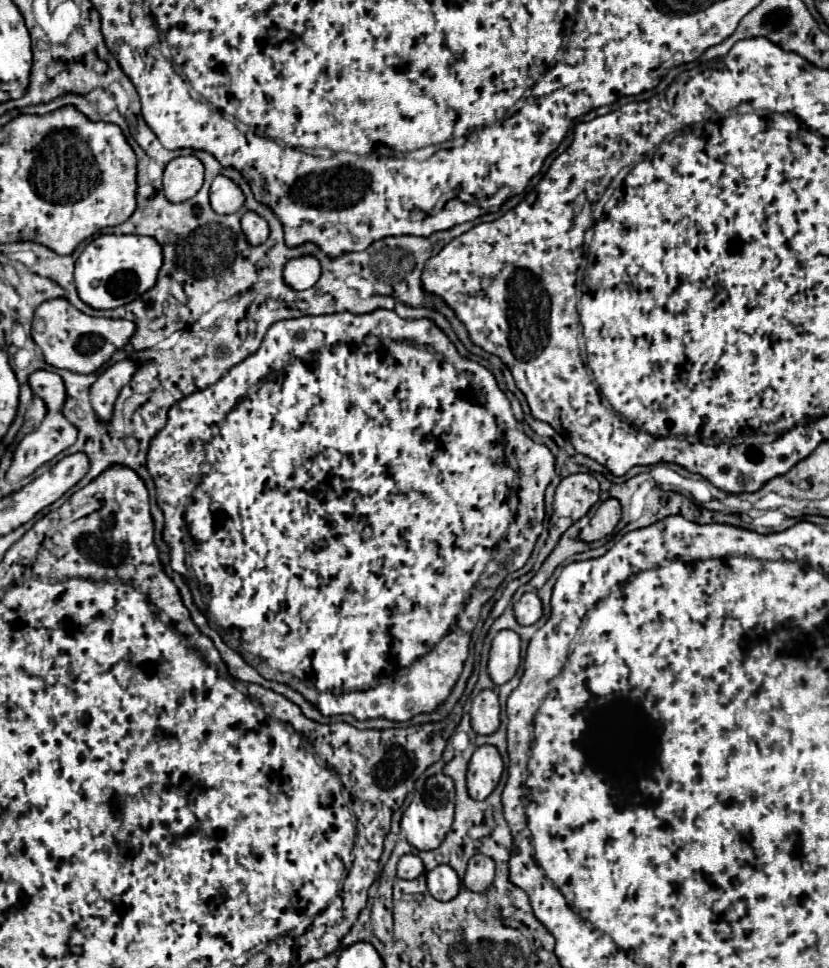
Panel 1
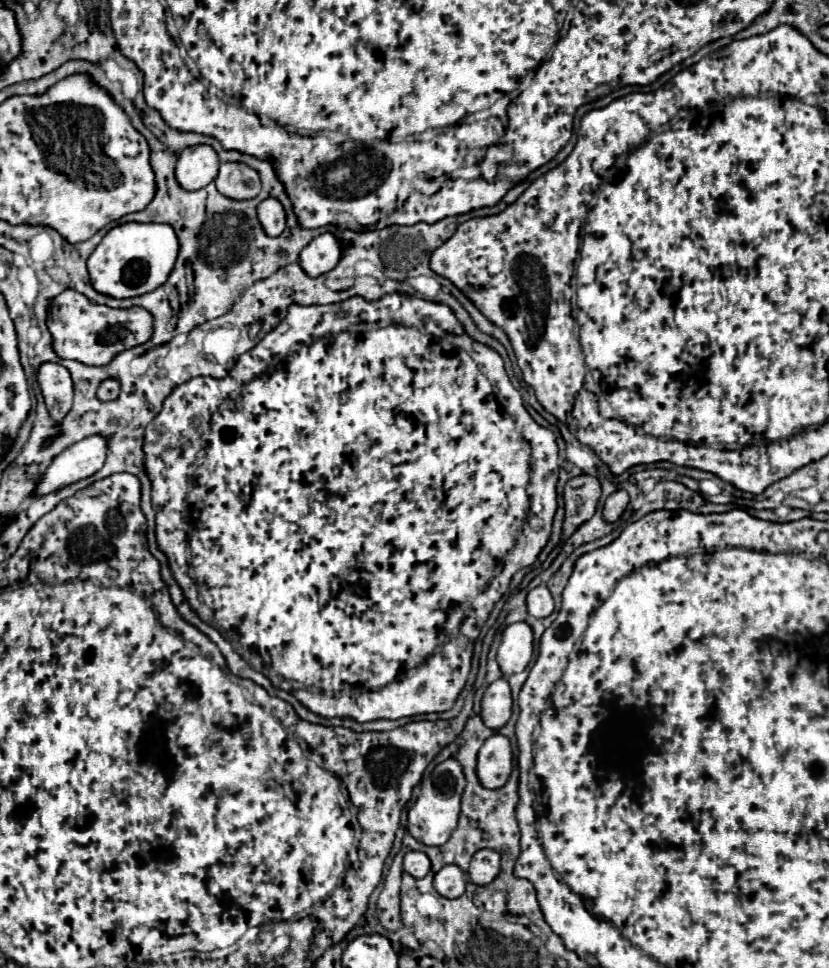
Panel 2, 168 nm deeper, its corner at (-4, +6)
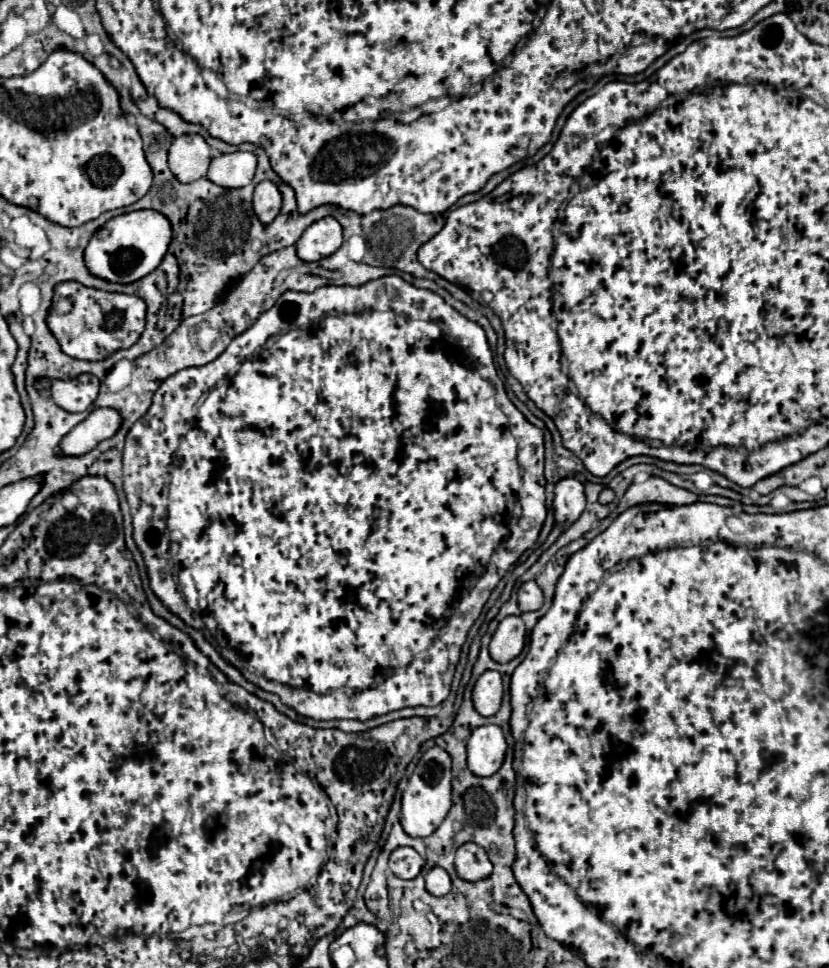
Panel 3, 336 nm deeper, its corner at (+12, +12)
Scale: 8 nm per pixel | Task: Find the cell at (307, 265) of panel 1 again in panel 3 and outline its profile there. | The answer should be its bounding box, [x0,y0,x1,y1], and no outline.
[296,217,342,261]

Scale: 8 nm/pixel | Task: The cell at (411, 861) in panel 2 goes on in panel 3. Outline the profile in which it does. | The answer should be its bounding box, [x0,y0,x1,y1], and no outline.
[388,847,424,879]

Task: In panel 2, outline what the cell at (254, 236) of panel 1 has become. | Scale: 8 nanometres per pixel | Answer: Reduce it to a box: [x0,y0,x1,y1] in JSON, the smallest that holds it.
[258,199,286,237]

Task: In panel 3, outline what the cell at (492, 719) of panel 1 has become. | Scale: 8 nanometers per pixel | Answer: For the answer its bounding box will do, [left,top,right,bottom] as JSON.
[472,671,502,717]

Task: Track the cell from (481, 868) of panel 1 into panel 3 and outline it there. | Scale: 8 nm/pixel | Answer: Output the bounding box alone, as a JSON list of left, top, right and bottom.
[454,843,492,881]

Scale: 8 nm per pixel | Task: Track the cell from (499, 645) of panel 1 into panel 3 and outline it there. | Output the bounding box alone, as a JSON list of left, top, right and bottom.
[490,617,526,663]

